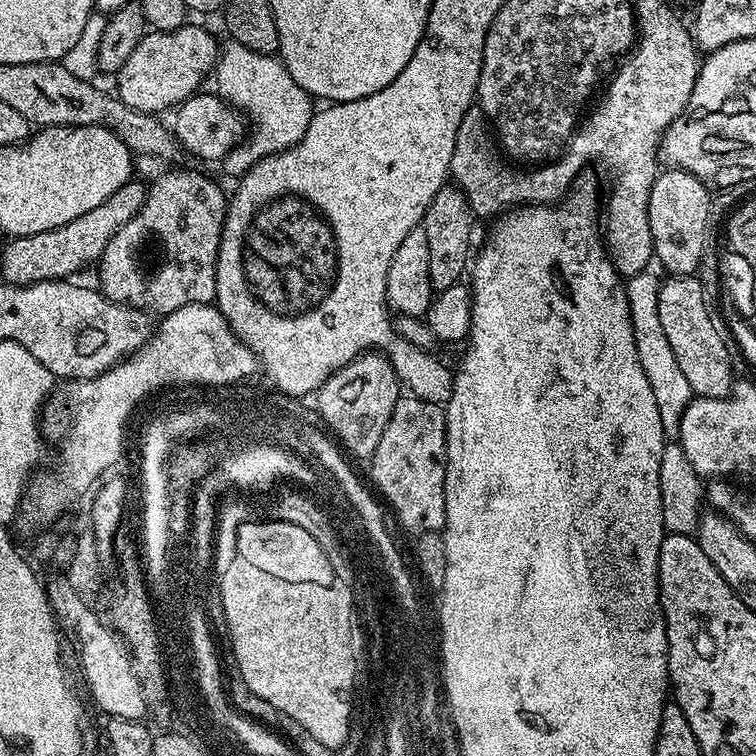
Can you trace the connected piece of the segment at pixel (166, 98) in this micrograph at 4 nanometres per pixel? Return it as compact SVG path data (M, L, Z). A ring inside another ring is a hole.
M193 22L173 32L145 31L142 42L134 46L134 54L115 73L115 95L126 106L153 114L175 109L183 100L201 91L204 79L216 64L216 40L204 28Z

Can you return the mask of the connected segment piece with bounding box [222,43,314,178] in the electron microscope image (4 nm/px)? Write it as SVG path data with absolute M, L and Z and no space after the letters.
M233 43L231 47L232 93L227 93L226 99L233 108L242 110L250 121L250 135L246 142L237 144L224 155L222 167L226 175L239 178L262 158L273 156L300 141L312 121L314 100L298 86L298 82L294 82L294 78L290 78L290 70L286 70L283 60L275 55L264 56L241 44Z

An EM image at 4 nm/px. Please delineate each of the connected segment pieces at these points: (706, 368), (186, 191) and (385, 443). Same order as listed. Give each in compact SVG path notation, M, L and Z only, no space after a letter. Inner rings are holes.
M699 275L668 276L661 283L658 294L658 317L663 333L670 342L675 361L684 377L690 382L690 390L696 396L722 398L732 390L734 361L726 354L725 333L716 328L713 309L706 306Z
M184 168L177 172L162 173L156 181L148 184L142 210L138 210L138 214L134 214L134 218L130 218L130 222L126 222L126 226L122 226L118 234L114 234L114 238L110 238L106 250L100 255L99 291L108 300L160 318L182 306L213 303L216 299L218 246L227 209L226 192L224 196L223 190L210 177L203 176L200 172L187 172Z
M404 394L401 395L400 400L397 402L397 404L394 406L394 414L390 414L390 422L386 422L386 430L382 430L382 438L378 441L378 446L374 450L374 454L370 457L370 465L372 464L372 483L371 487L375 489L377 493L379 491L382 495L384 495L384 498L382 497L383 503L387 505L387 507L390 509L391 515L396 518L399 527L403 529L403 531L406 533L412 532L411 534L419 534L421 532L440 532L441 529L444 527L444 523L446 522L446 446L448 443L446 442L446 430L444 429L444 408L441 407L441 405L435 404L434 402L426 402L422 398L418 398L417 396L413 396L411 394Z

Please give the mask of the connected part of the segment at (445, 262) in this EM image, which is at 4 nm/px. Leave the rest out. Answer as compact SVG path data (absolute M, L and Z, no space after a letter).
M448 182L430 202L426 210L422 227L426 234L426 247L430 249L430 286L433 293L450 290L450 286L461 283L470 268L470 253L472 248L472 207L464 193L456 187L455 183Z

